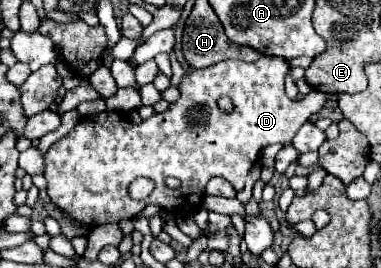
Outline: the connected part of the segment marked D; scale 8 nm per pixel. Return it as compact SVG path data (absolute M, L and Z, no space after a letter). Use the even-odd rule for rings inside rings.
M261 55L255 63L245 61L219 61L207 69L189 69L179 85L179 99L169 105L167 111L155 113L141 123L133 123L127 113L119 111L103 111L97 115L83 117L75 129L49 147L45 153L45 179L47 193L51 201L63 211L71 213L77 221L97 227L103 223L119 223L123 219L135 219L135 215L149 203L159 205L167 213L187 215L193 209L189 197L201 199L205 195L205 185L211 177L227 179L235 191L245 187L245 179L261 157L261 151L267 145L291 145L297 129L315 113L319 113L329 97L319 91L311 91L302 100L291 101L285 95L285 75L289 71L289 63L281 57ZM219 97L229 97L233 101L233 111L225 113L219 109ZM137 177L149 177L155 181L153 193L145 201L133 201L127 193L127 187ZM165 177L177 177L181 181L179 189L169 189L165 185Z

